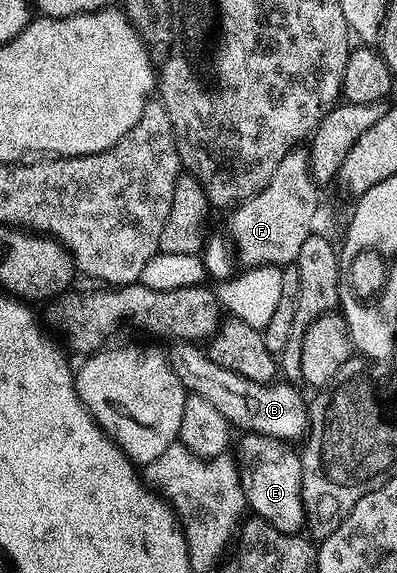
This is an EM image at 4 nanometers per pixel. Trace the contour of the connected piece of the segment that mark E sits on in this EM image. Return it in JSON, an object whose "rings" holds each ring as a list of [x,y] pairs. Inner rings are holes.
{"rings":[[[244,436],[241,469],[245,474],[245,492],[250,512],[267,521],[282,533],[300,532],[304,528],[307,512],[303,509],[303,463],[284,442],[274,437]]]}

